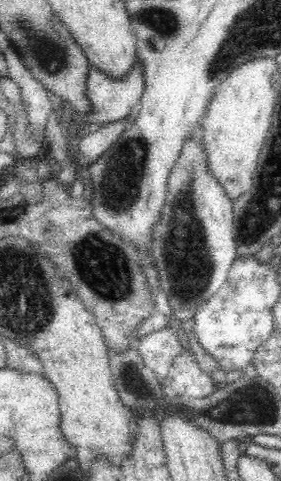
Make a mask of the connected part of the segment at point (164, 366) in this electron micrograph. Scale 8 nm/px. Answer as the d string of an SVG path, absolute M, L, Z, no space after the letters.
M170 326L143 336L138 340L136 349L141 354L144 364L160 381L166 378L174 359L184 350L178 334L173 332Z

